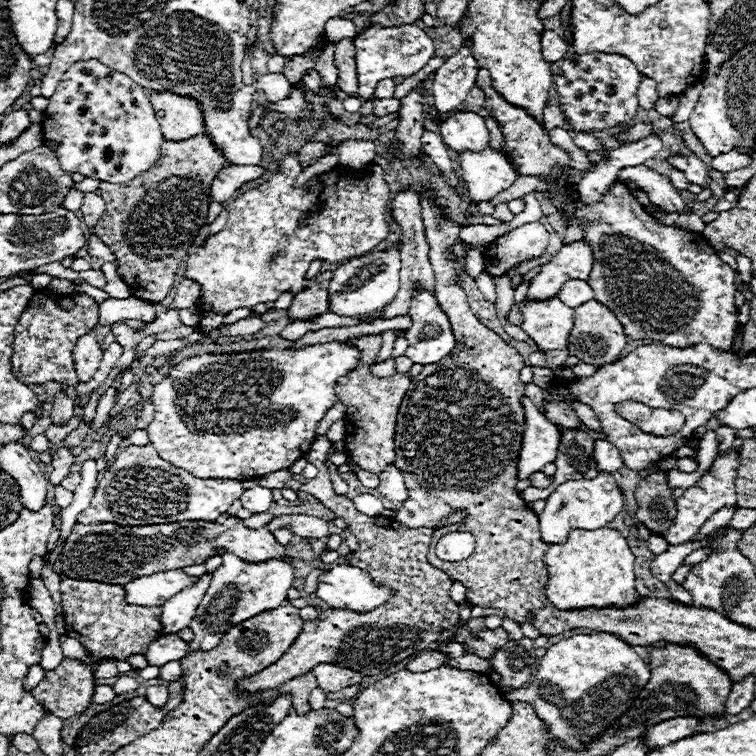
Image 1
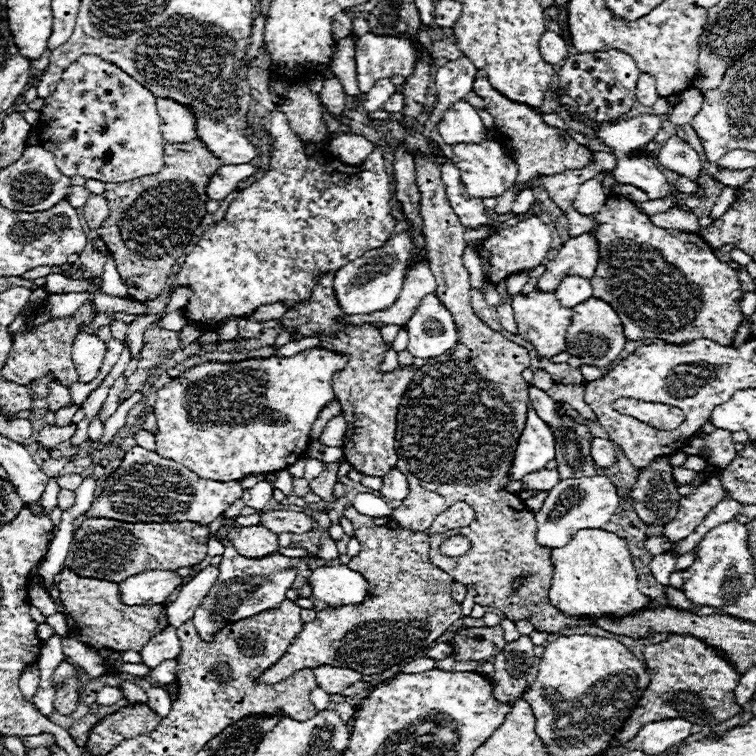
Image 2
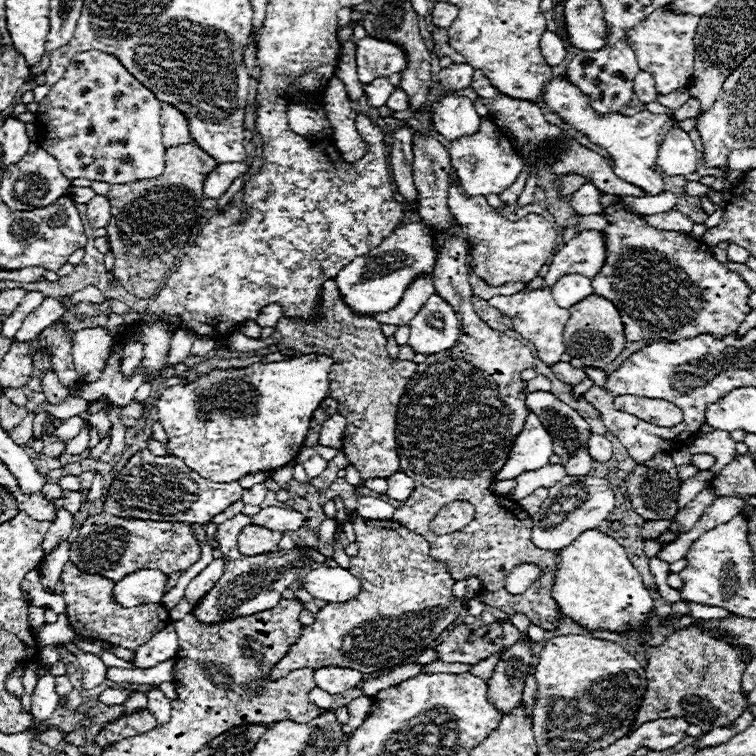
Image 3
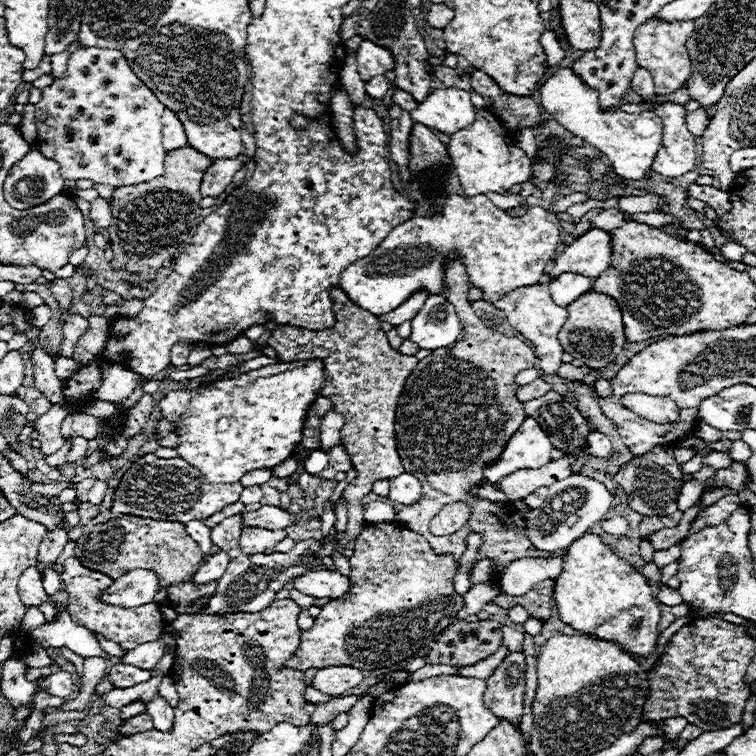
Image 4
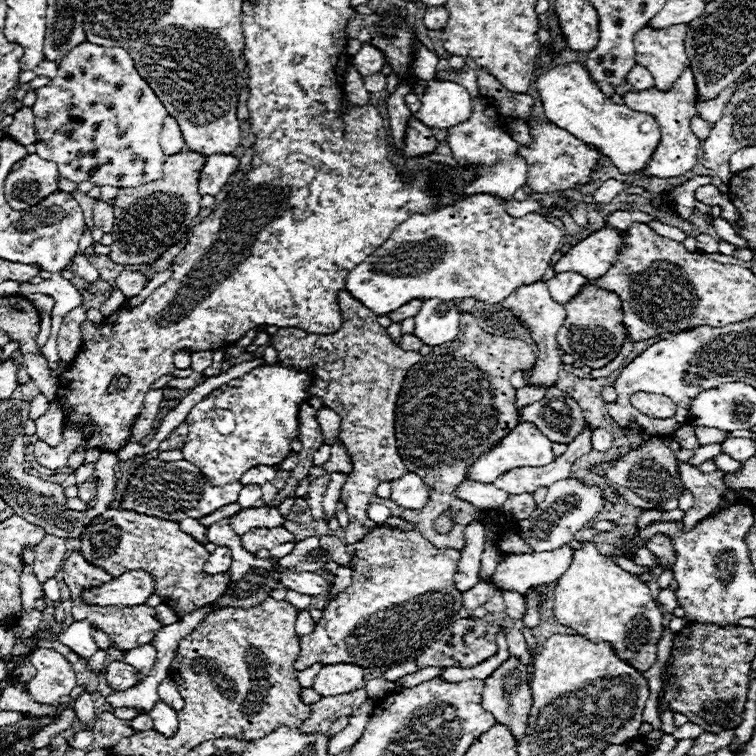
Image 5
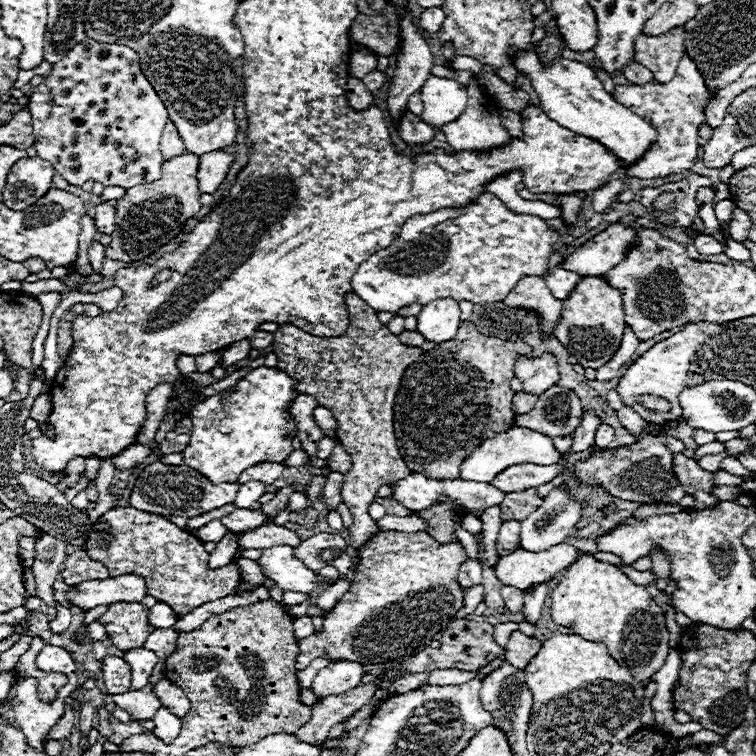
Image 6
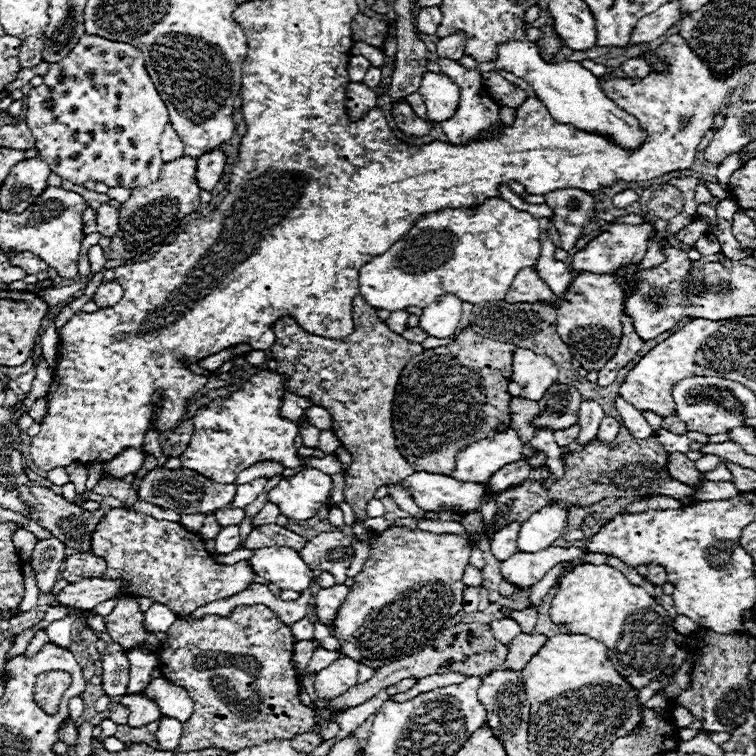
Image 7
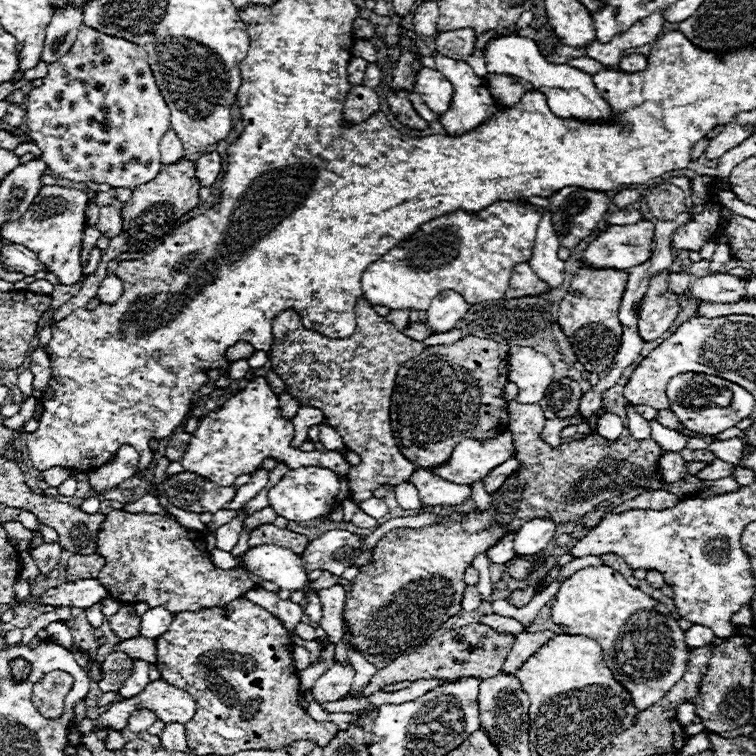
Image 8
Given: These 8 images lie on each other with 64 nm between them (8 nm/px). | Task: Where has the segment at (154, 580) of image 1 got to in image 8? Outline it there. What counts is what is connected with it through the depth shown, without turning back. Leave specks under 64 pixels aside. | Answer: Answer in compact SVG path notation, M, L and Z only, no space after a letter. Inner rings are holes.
M76 580L60 584L58 588L48 588L40 598L40 606L70 606L70 608L90 608L108 596L108 590L96 580Z

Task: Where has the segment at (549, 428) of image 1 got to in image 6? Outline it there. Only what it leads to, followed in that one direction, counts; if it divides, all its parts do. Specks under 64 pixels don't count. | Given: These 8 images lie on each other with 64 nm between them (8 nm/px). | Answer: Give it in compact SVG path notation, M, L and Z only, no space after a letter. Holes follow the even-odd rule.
M514 426L512 430L508 430L508 432L504 432L504 434L498 434L498 436L492 438L492 440L484 440L474 452L470 452L470 454L464 458L462 466L460 466L460 478L464 478L464 480L474 480L474 482L492 482L494 476L496 476L498 472L502 472L504 468L508 468L508 466L524 464L524 462L550 466L550 464L558 464L560 458L562 458L562 454L554 448L552 438L548 438L548 436L540 434L540 432L522 428L522 426Z

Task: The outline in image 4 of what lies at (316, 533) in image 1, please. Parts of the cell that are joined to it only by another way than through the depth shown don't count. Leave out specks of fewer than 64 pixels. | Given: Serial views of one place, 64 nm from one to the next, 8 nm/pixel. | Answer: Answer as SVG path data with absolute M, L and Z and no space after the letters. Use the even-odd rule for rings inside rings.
M262 506L260 510L242 514L244 528L258 526L258 528L266 528L266 530L280 530L280 528L288 528L292 522L294 522L292 516L278 506Z

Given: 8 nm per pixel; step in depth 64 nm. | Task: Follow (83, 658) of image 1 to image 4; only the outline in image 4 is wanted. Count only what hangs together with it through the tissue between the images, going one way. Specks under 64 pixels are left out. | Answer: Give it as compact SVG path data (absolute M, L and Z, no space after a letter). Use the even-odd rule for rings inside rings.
M92 656L84 660L84 678L82 678L82 686L80 686L80 694L76 700L72 700L70 704L62 704L56 708L46 708L44 714L58 714L60 710L84 710L94 694L94 688L98 686L98 682L102 680L102 676L106 674L106 660L100 656Z

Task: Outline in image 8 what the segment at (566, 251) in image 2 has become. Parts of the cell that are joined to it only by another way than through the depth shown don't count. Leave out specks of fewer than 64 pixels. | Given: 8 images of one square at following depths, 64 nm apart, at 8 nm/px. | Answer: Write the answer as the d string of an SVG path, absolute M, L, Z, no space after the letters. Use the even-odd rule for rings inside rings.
M640 220L626 226L608 226L582 254L582 264L596 268L628 270L644 264L652 250L654 224Z

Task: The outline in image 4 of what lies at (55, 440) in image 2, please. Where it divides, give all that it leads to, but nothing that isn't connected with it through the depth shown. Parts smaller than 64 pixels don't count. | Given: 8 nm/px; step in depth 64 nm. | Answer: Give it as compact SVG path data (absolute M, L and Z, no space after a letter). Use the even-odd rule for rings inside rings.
M83 412L70 414L62 423L61 434L65 439L78 436L94 439L98 434L98 419Z

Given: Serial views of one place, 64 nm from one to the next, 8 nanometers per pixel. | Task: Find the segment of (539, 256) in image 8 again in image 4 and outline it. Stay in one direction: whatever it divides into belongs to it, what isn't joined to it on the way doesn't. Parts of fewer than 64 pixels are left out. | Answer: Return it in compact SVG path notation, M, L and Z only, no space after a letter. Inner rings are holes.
M564 272L558 278L554 278L548 286L550 286L550 294L552 300L558 306L568 306L570 302L574 302L580 294L592 290L592 278L586 278L582 274L574 274L574 272Z

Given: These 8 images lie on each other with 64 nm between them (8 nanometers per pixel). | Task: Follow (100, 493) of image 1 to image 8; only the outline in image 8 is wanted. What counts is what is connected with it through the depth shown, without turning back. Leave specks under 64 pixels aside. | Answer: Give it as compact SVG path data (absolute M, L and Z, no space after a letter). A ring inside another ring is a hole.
M188 472L166 478L164 490L174 506L196 514L202 512L214 514L222 510L224 504L228 504L236 494L234 486L228 488L216 486L214 482L208 482L198 474L188 474Z

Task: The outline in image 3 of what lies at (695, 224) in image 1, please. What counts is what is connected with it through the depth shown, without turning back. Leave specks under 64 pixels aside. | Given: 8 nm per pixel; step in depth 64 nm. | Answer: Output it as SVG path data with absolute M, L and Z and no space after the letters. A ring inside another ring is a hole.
M668 210L668 212L662 212L662 214L652 214L652 216L642 216L642 218L654 228L678 230L678 232L684 232L684 234L690 234L692 226L694 226L694 222L688 216L684 216L676 210Z

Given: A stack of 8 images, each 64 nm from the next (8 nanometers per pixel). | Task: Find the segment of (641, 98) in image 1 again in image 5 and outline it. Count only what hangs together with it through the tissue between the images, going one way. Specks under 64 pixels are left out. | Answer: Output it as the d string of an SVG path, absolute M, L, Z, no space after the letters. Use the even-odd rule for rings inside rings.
M636 64L636 66L628 72L626 82L632 84L634 90L648 90L648 88L654 88L654 78L652 78L652 74L650 74L644 66L640 66L640 64Z

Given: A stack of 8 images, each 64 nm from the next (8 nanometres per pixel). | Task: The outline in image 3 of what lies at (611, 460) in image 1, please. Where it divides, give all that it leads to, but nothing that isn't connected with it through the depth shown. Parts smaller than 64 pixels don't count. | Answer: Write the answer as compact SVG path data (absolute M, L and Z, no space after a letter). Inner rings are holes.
M592 434L592 436L588 438L588 452L590 452L590 456L592 456L594 460L606 462L608 458L612 458L612 444L610 444L610 440L606 440L604 436Z

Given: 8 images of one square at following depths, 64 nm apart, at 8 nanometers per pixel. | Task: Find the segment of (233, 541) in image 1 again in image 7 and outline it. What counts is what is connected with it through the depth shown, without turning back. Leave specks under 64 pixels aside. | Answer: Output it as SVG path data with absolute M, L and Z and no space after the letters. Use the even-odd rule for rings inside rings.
M268 524L268 526L256 526L252 528L250 536L246 538L244 542L250 550L258 550L258 548L264 548L264 546L288 546L292 550L302 550L304 544L306 544L306 538L282 528L282 526L276 526L276 524Z

